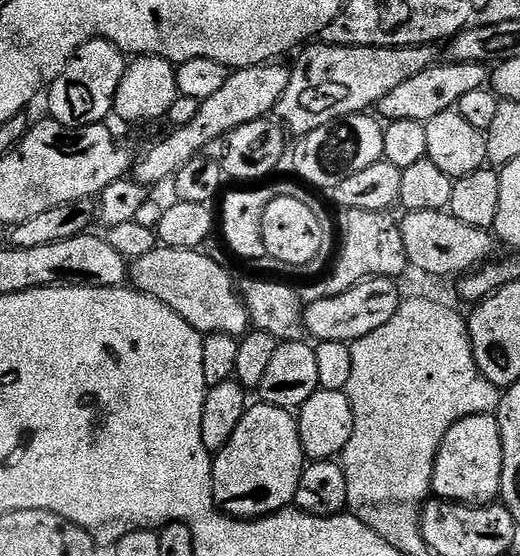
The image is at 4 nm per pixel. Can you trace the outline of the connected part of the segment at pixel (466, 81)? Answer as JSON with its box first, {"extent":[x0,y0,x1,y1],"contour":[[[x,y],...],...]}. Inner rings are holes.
{"extent":[378,61,490,123],"contour":[[[443,61],[441,64],[426,68],[426,72],[418,72],[418,76],[410,76],[410,80],[398,84],[391,92],[386,92],[378,104],[379,117],[385,123],[398,120],[418,120],[425,123],[434,120],[438,112],[453,109],[466,92],[483,90],[489,85],[490,70],[488,66],[473,62]],[[443,62],[445,62],[443,64]],[[384,117],[384,118],[383,118]]]}

